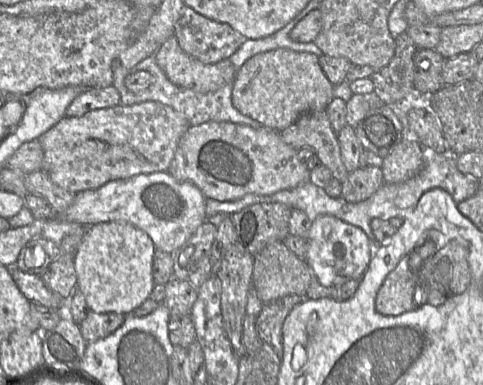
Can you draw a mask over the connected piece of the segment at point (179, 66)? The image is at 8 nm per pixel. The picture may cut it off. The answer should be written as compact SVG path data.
M174 35L155 52L158 66L175 85L208 93L233 83L237 70L229 59L205 64L185 53Z

